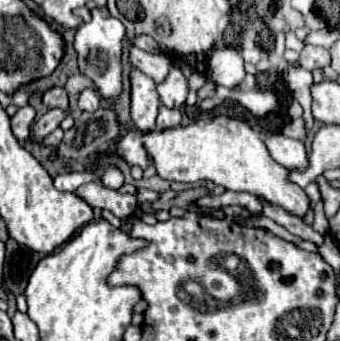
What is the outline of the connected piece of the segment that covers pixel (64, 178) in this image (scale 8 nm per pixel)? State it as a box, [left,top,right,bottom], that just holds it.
[53,172,101,192]

